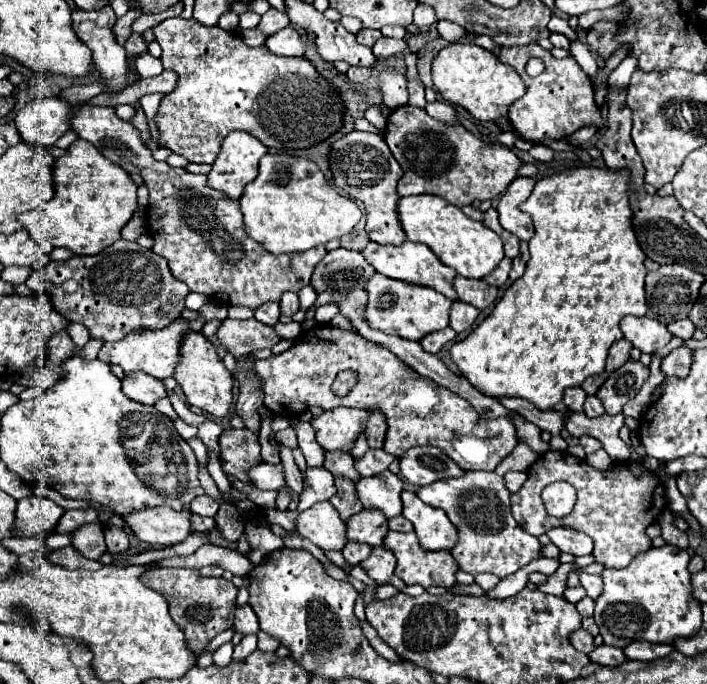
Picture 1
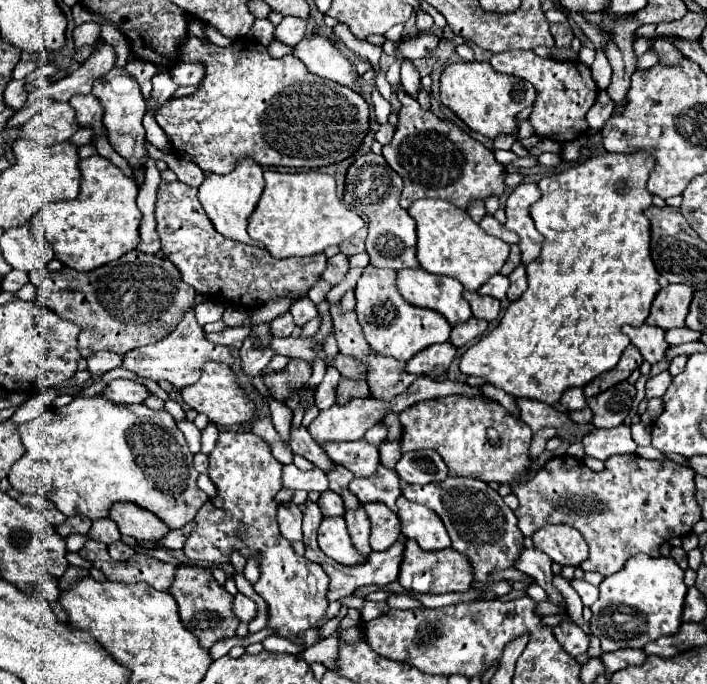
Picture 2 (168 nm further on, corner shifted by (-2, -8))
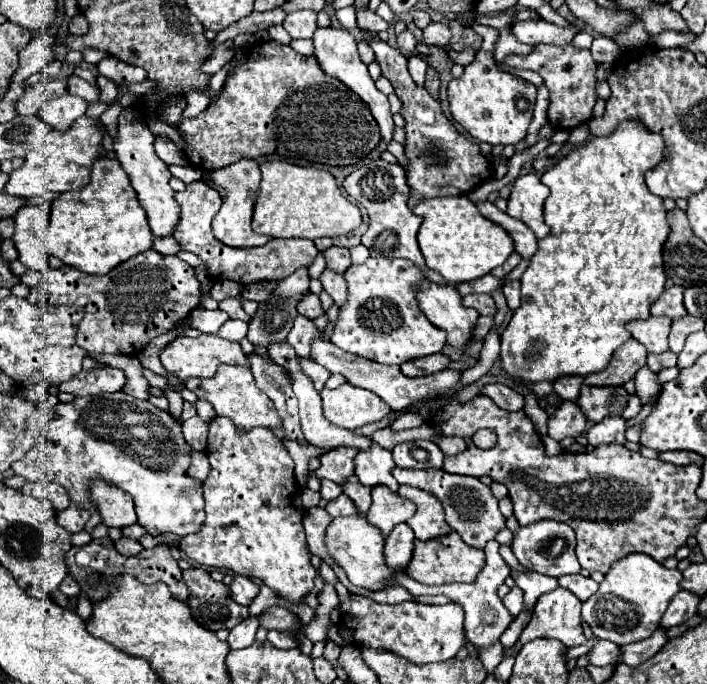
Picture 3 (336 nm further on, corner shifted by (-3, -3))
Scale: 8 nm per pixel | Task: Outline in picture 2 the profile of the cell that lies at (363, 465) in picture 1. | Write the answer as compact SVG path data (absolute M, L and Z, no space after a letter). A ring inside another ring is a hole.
M365 439L349 443L325 443L323 451L333 463L347 467L355 477L369 477L379 465L377 447Z

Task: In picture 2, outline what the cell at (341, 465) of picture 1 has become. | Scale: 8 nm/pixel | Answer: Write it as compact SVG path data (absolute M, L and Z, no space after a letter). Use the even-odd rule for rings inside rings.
M291 425L291 449L295 455L301 455L305 459L309 459L315 467L327 471L333 469L333 461L327 459L327 455L323 453L323 449L313 441L313 437L309 435L309 431L301 425L301 427L293 427Z

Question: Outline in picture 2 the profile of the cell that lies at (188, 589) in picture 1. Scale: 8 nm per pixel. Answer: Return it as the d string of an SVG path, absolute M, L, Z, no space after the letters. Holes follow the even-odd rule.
M179 567L173 587L171 587L171 595L175 597L175 601L179 605L179 615L181 615L183 625L199 637L199 641L205 649L209 649L219 639L235 637L239 619L231 611L233 595L227 593L225 587L221 587L213 579L211 571L203 571L203 569L195 569L195 567Z

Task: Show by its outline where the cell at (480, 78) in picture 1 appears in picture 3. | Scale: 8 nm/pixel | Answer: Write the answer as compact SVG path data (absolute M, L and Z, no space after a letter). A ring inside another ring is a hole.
M478 23L472 25L473 30L482 35L482 48L478 50L472 64L464 68L460 78L450 80L448 84L448 102L450 112L458 124L462 124L470 136L480 142L490 144L518 144L528 130L532 120L534 104L536 104L536 86L526 82L524 78L500 70L494 60L494 44L498 40L498 30Z

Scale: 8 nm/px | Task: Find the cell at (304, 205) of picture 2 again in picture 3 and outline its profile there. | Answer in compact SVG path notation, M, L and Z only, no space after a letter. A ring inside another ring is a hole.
M273 159L260 164L262 182L254 204L252 228L258 234L272 238L334 238L348 234L362 224L362 214L356 204L346 200L338 190L334 176L314 166L296 166L284 160Z

